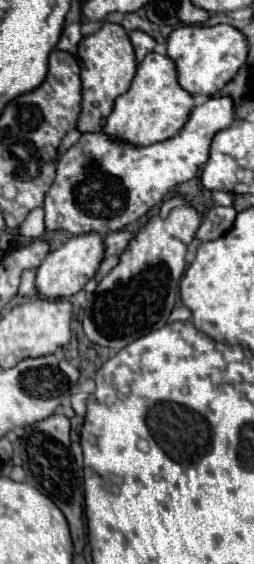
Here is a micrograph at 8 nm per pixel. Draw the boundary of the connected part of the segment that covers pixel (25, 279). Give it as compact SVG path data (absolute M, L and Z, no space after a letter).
M26 271L26 273L22 275L22 283L20 283L18 295L20 295L20 297L30 297L30 295L34 295L34 271Z

